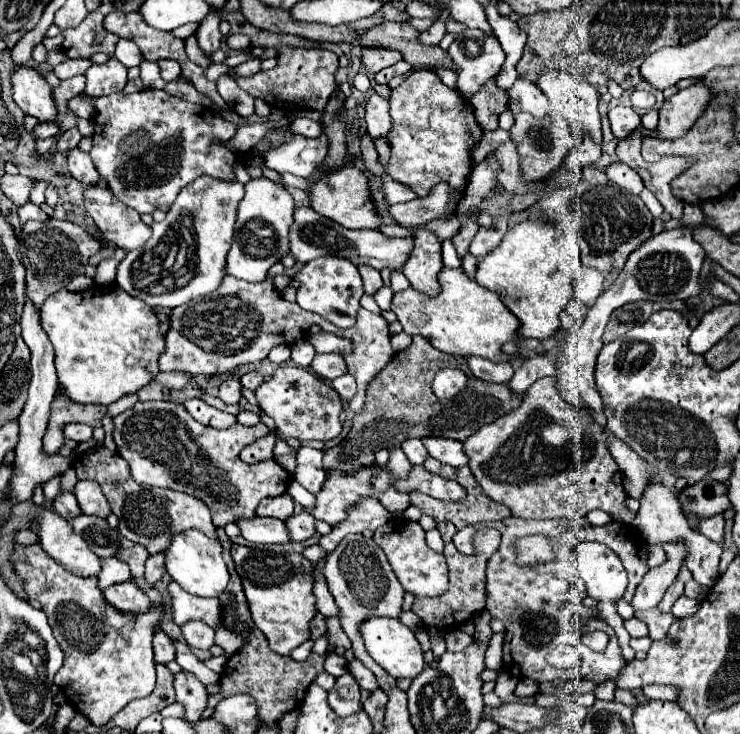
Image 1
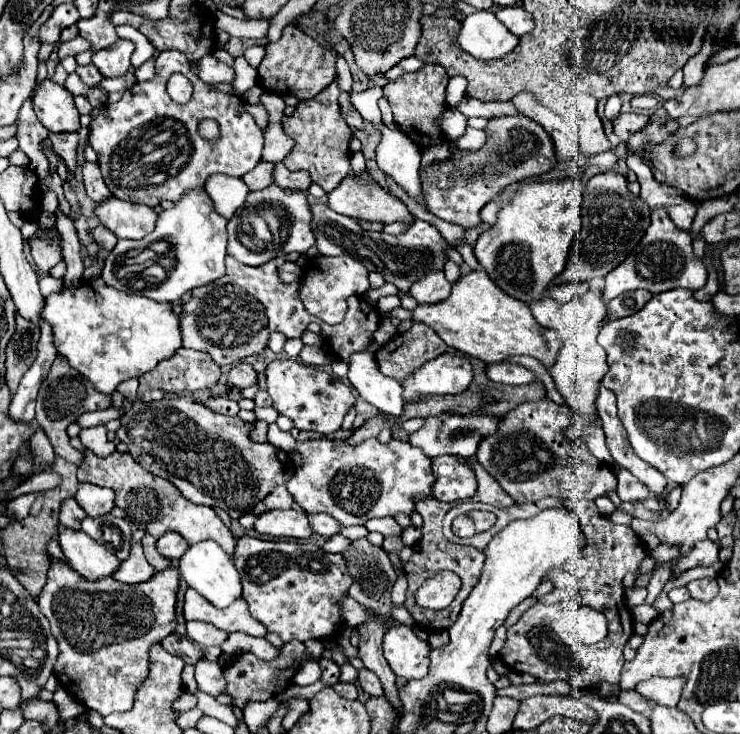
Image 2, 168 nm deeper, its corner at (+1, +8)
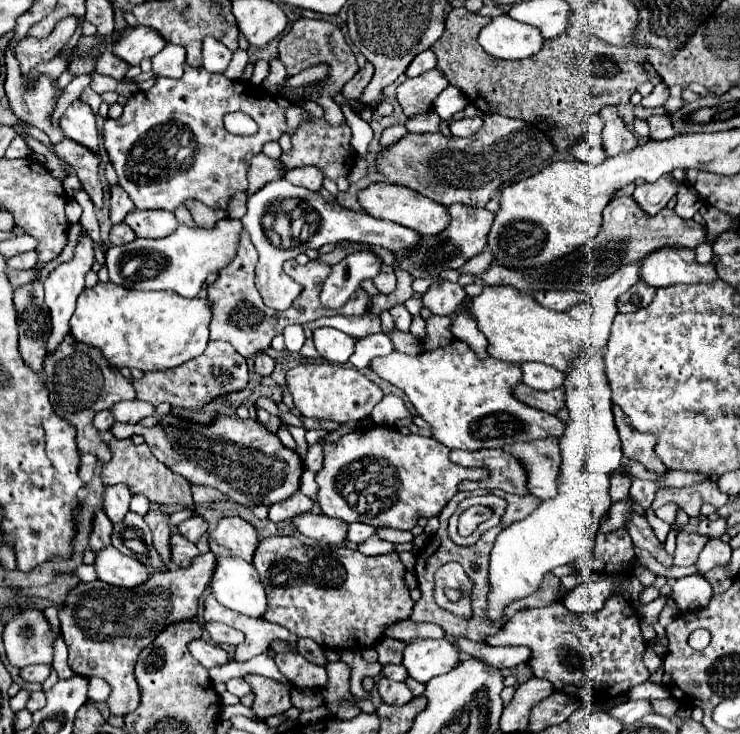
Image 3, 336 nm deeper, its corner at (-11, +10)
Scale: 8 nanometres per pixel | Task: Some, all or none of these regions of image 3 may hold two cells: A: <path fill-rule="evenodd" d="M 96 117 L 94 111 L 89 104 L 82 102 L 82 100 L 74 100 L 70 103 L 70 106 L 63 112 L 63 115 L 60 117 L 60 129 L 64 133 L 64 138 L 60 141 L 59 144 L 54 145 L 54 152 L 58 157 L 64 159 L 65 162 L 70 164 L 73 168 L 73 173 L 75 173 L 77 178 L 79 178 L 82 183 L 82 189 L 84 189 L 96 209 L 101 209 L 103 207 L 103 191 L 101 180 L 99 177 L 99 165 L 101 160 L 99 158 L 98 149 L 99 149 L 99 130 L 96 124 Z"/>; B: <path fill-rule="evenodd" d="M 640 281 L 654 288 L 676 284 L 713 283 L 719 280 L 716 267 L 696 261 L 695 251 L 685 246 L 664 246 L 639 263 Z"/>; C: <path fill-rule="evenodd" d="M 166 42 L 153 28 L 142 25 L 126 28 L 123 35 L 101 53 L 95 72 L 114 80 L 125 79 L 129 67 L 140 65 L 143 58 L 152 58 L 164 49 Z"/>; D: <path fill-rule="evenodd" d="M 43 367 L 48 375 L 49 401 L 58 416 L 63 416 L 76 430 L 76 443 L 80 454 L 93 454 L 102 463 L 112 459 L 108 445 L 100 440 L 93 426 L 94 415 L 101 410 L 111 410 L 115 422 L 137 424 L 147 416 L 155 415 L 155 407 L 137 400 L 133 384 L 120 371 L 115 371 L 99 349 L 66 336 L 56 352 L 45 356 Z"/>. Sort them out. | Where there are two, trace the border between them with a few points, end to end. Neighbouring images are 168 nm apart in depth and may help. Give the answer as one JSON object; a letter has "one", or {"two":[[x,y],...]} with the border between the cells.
{"A":{"two":[[65,137],[89,147],[96,153]]},"B":"one","C":{"two":[[107,48],[118,57],[129,66]]},"D":{"two":[[135,399],[119,401],[108,408]]}}

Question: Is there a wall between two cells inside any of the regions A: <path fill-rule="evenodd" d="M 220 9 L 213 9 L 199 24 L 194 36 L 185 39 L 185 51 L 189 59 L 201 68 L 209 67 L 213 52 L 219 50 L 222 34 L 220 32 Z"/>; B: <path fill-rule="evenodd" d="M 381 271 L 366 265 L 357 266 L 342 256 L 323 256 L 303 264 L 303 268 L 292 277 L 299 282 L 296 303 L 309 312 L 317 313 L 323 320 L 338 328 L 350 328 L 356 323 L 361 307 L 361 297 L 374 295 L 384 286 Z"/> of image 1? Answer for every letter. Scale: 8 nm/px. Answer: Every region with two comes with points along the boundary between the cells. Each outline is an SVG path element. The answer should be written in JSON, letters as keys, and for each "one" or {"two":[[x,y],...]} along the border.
{"A":{"two":[[195,35],[197,47],[210,61]]},"B":{"two":[[358,266],[361,280],[365,293]]}}

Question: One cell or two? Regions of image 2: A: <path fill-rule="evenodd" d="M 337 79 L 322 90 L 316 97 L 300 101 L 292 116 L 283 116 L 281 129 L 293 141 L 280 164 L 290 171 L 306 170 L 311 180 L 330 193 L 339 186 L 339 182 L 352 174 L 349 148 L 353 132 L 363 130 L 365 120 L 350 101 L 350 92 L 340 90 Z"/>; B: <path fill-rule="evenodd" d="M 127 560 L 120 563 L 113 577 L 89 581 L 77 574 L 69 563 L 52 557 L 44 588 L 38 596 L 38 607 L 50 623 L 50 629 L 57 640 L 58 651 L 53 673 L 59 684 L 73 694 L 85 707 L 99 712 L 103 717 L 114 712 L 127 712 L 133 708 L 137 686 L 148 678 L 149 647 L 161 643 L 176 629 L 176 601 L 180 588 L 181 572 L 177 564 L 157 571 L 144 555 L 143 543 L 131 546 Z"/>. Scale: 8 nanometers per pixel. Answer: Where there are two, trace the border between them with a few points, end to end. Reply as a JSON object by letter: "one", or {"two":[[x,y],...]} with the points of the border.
{"A":{"two":[[341,91],[337,96],[337,103],[343,120],[353,131]]},"B":{"two":[[157,571],[148,579],[138,583],[123,583],[113,577]]}}

